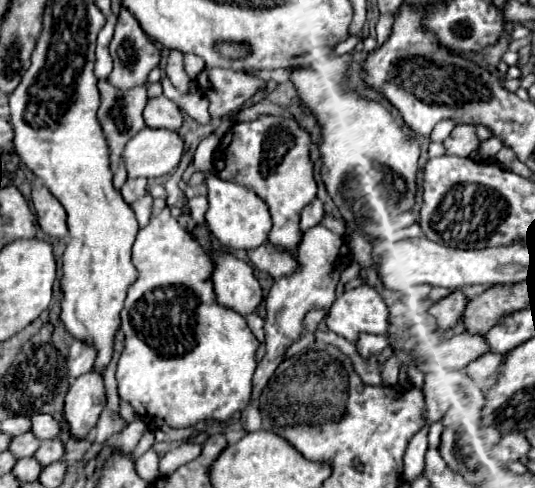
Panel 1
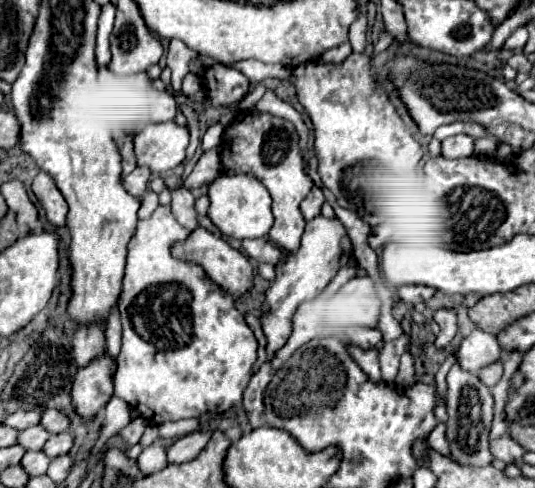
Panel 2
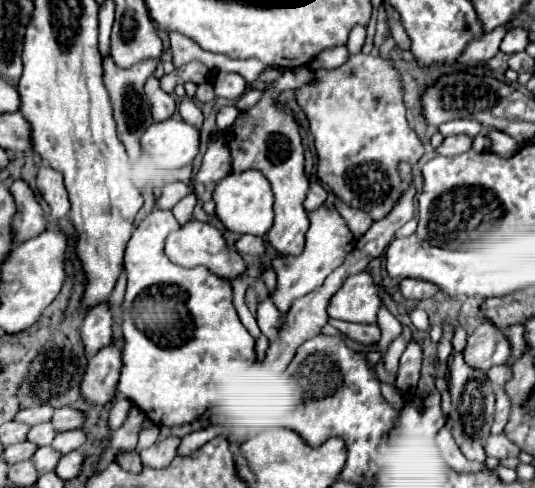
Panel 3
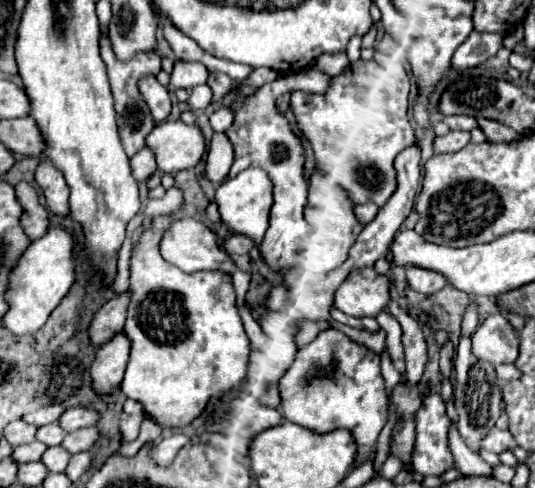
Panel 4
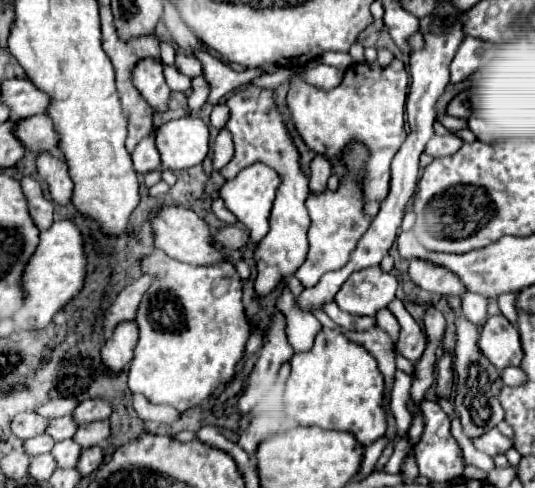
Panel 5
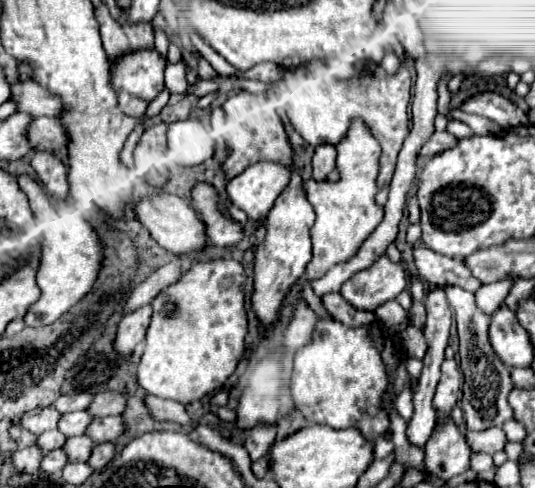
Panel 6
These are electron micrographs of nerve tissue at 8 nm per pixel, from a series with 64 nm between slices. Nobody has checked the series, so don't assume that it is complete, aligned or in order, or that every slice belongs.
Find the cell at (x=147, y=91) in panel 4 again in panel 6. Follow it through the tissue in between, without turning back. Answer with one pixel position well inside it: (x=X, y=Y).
(x=140, y=73)

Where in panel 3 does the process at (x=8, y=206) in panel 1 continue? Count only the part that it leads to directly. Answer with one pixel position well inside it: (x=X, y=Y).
(x=30, y=222)

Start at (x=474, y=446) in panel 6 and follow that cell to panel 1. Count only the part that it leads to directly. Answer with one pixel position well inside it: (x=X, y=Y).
(x=512, y=448)

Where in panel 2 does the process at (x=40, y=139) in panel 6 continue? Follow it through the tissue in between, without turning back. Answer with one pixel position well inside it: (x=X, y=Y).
(x=2, y=130)

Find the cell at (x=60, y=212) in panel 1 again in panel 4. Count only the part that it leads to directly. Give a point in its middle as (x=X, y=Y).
(x=55, y=188)

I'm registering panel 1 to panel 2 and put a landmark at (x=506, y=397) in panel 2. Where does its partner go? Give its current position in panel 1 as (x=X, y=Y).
(x=504, y=393)

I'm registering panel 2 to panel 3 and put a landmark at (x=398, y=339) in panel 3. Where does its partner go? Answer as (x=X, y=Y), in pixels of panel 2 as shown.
(x=398, y=339)

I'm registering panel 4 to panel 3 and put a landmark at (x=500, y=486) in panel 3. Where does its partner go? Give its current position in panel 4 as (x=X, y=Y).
(x=502, y=482)

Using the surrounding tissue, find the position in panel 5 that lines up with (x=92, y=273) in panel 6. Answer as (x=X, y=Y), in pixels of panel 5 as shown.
(x=88, y=275)

